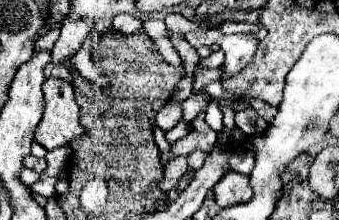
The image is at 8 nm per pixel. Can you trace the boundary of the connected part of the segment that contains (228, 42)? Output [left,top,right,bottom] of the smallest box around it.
[218,33,258,79]

